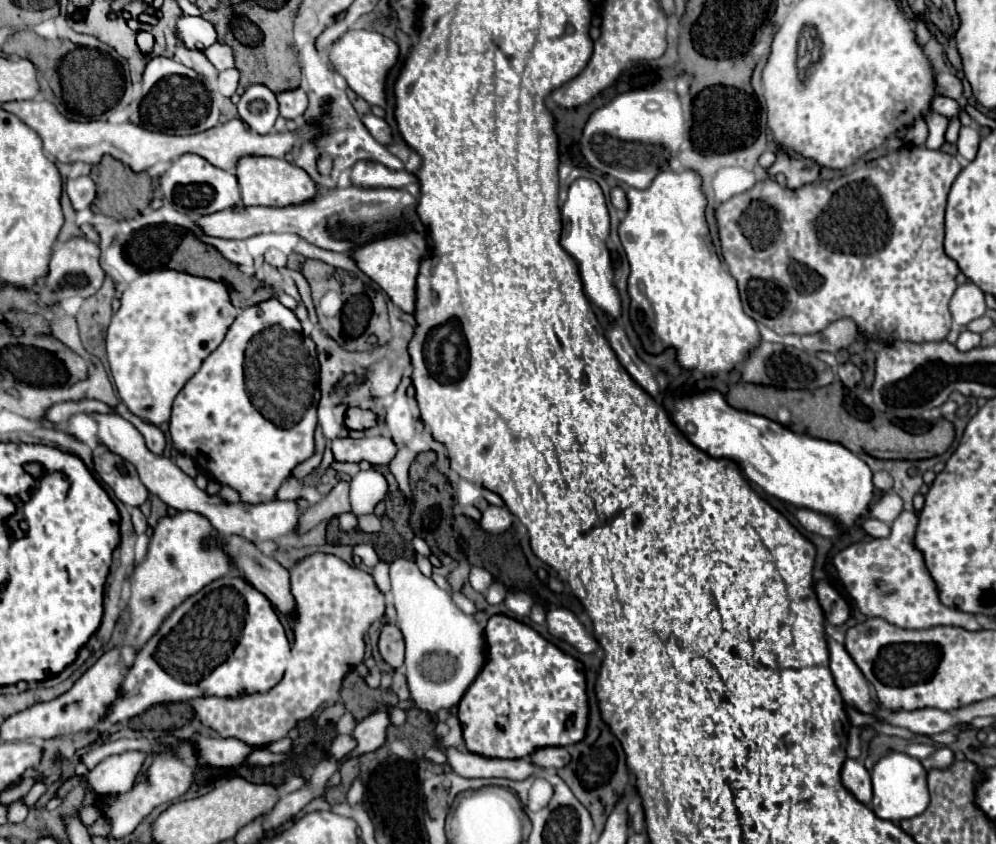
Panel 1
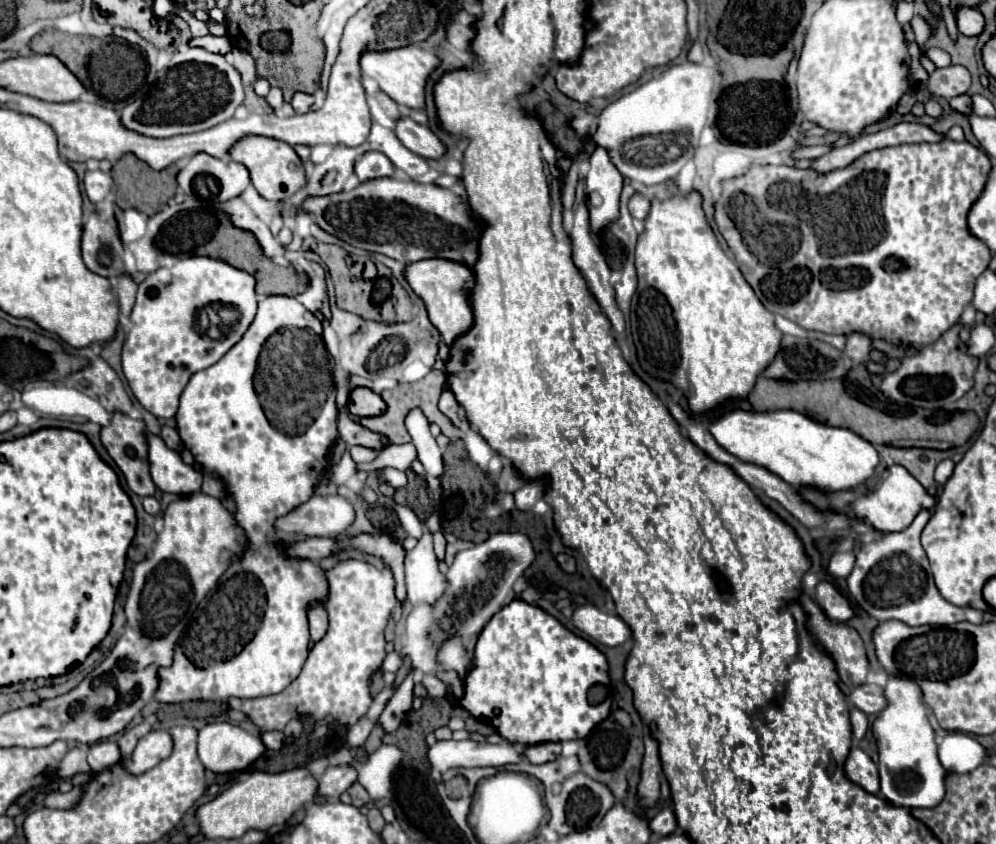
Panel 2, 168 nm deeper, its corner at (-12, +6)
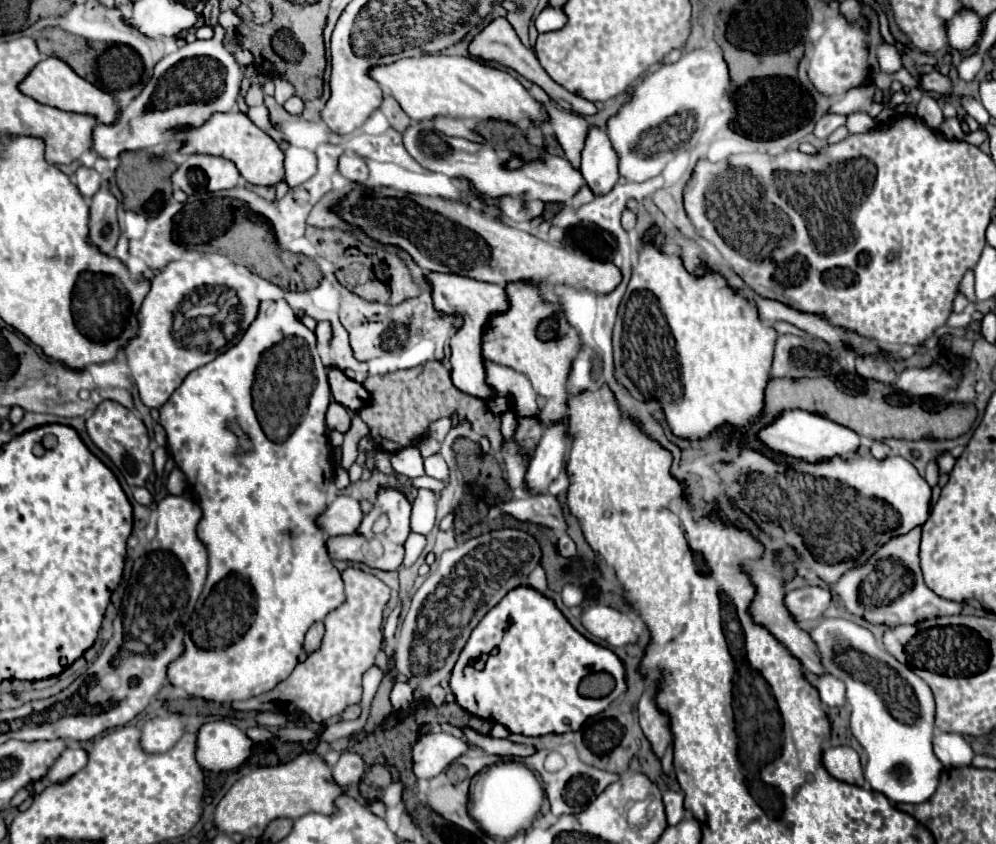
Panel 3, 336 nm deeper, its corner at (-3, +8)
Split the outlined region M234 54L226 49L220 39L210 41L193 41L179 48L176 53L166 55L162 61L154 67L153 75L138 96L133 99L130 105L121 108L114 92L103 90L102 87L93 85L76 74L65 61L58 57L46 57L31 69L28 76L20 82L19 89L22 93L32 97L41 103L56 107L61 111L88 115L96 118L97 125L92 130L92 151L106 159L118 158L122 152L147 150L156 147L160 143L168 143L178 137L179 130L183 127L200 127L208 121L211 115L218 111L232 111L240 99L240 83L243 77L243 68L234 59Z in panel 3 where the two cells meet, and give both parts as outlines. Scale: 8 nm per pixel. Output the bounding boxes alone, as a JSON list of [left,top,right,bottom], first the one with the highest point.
[[92,39,243,159],[19,57,121,125]]

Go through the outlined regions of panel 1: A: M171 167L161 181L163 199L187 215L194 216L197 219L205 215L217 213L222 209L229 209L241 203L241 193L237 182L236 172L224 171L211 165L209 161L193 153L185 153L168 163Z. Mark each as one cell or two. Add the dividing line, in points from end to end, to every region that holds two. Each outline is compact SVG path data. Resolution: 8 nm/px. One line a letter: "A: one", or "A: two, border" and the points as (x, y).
A: one

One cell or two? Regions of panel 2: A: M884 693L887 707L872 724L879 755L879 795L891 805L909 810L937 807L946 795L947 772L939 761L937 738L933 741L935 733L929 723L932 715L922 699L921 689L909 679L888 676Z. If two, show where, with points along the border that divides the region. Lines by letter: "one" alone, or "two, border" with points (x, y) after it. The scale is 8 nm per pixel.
A: one

